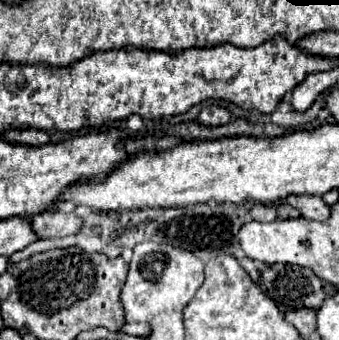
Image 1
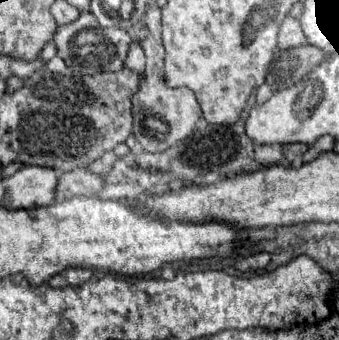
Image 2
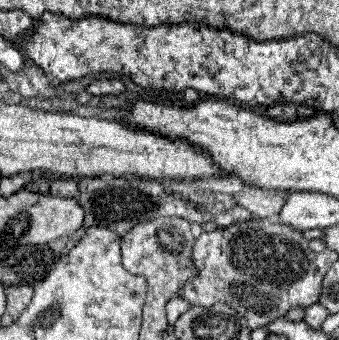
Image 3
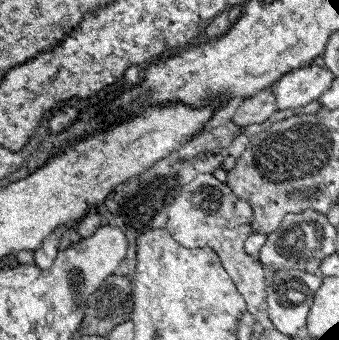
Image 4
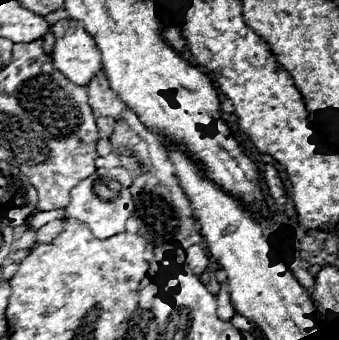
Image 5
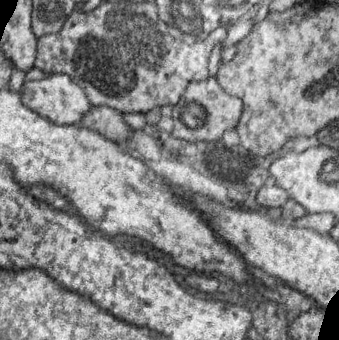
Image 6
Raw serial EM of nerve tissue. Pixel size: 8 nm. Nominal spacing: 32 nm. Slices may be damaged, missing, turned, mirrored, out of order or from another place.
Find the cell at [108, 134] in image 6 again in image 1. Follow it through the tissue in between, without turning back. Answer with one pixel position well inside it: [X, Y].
[53, 224]

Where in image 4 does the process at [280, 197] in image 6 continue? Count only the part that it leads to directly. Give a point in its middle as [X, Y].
[90, 223]

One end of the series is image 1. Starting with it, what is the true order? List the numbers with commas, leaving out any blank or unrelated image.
1, 4, 3, 2, 5, 6

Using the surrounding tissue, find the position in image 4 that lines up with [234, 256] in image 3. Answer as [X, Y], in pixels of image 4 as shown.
[266, 172]

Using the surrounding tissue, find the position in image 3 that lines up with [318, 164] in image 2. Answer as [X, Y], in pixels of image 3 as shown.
[19, 166]

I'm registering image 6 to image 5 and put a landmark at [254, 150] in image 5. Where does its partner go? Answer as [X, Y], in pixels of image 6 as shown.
[169, 265]

